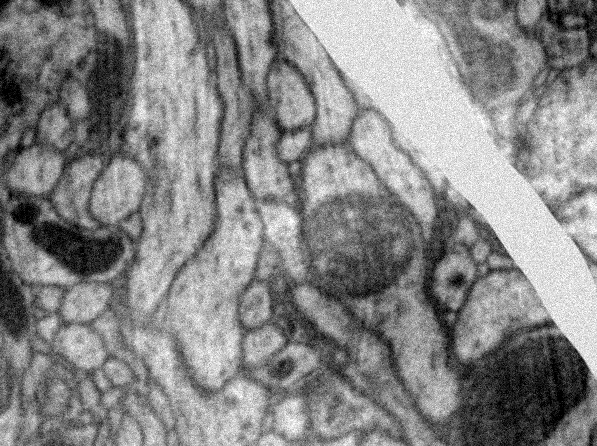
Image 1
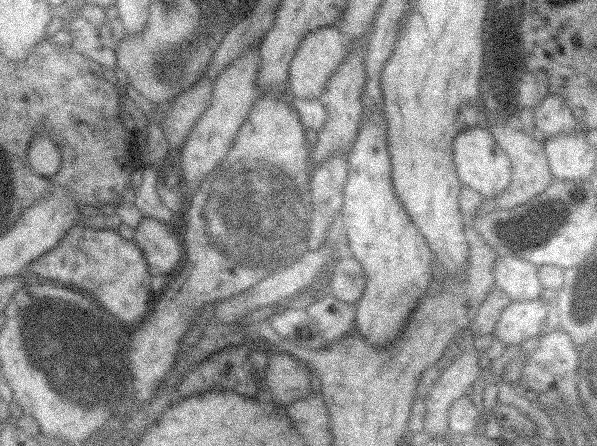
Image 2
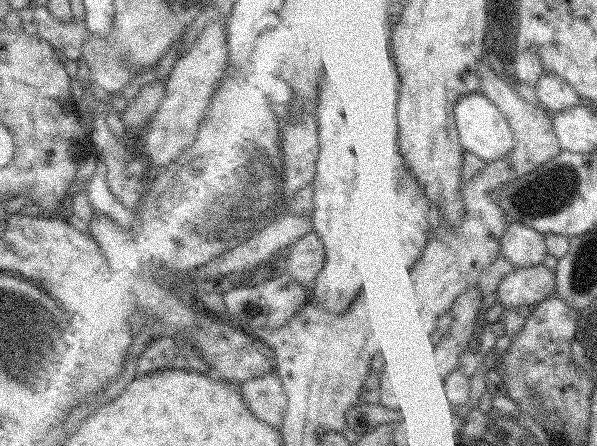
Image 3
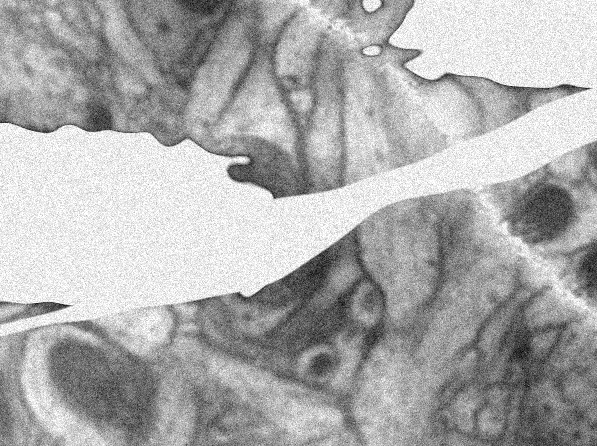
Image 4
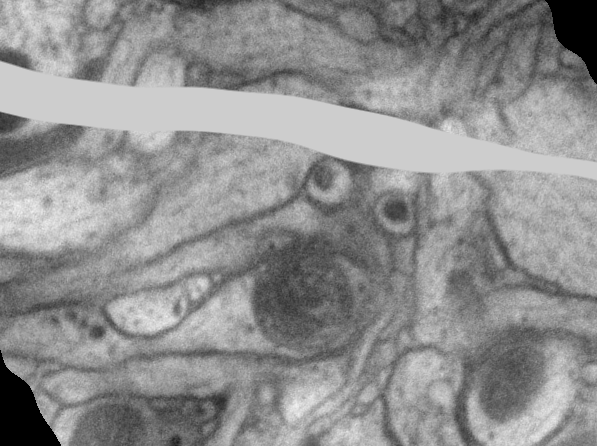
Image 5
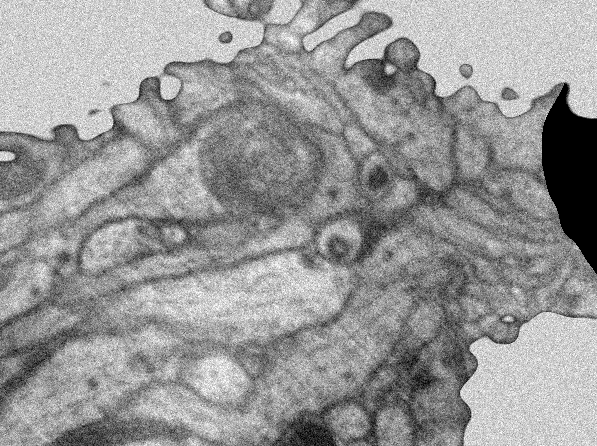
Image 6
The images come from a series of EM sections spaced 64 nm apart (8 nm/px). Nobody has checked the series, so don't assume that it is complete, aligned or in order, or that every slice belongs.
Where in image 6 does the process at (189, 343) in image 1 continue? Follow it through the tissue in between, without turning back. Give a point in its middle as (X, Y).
(264, 303)

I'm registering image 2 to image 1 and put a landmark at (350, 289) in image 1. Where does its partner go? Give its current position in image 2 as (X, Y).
(263, 264)

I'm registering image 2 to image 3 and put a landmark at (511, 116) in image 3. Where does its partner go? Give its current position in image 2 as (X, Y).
(507, 147)

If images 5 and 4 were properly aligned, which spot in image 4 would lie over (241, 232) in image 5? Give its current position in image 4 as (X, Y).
(333, 164)

